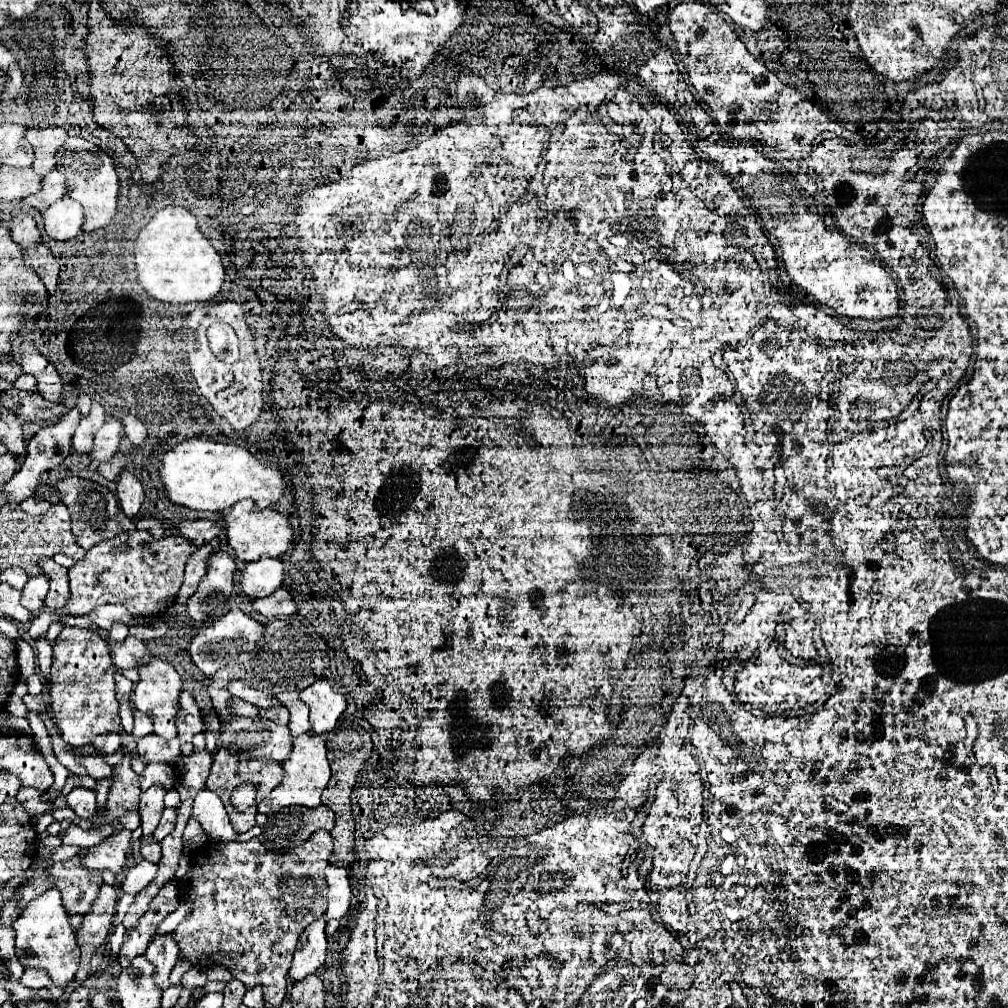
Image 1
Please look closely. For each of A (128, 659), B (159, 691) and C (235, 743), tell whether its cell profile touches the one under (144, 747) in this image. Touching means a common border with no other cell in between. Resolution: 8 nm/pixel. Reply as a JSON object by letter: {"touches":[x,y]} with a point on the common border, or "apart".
{"A":"apart","B":{"touches":[164,738]},"C":"apart"}

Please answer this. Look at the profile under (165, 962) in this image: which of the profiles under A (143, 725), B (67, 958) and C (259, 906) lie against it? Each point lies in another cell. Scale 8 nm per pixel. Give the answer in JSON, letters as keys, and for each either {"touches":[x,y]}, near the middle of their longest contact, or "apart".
{"A":"apart","B":"apart","C":{"touches":[177,944]}}

